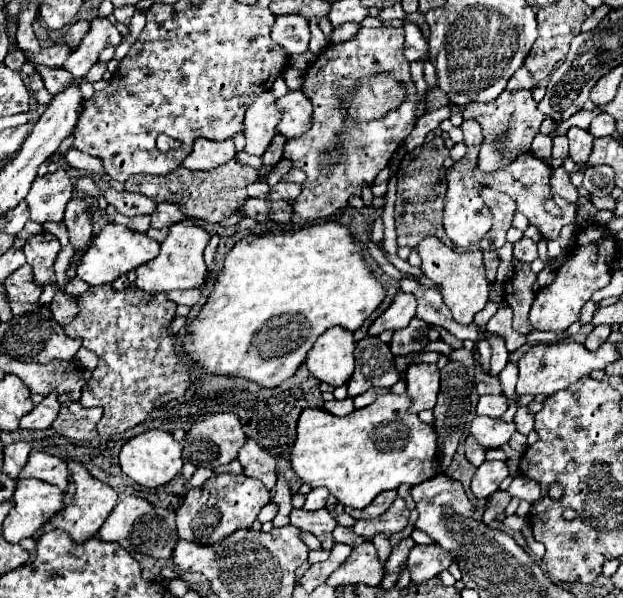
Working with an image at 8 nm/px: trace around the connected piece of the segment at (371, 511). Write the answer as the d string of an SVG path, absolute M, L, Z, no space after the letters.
M388 491L388 493L380 493L380 495L376 495L376 499L372 501L372 505L368 505L366 509L360 509L360 511L356 511L356 509L346 509L346 513L350 513L354 519L376 519L376 517L380 517L388 507L390 507L390 503L396 499L396 491Z

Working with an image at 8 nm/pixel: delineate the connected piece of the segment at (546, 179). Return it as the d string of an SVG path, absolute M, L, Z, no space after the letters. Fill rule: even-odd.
M520 153L520 157L516 157L514 163L506 165L504 169L486 173L484 179L482 179L482 183L484 183L486 187L492 187L492 189L502 191L502 193L506 193L508 197L512 197L512 199L516 201L516 209L528 217L530 225L538 227L538 231L542 233L544 239L558 239L560 229L562 229L564 225L570 225L570 223L574 225L574 223L576 223L576 205L574 205L574 203L568 203L568 201L562 199L560 195L554 195L554 193L552 193L550 177L552 177L552 169L550 169L550 165L548 165L544 159L538 159L538 157L534 157L532 153ZM546 197L552 197L554 203L558 203L558 207L560 207L560 215L558 215L558 217L546 213L546 211L542 209L542 203L544 203Z

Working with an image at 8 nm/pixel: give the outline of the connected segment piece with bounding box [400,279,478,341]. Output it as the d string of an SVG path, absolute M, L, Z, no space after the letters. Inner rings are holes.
M400 279L400 287L402 291L408 291L408 293L414 293L416 299L418 299L418 311L416 315L426 321L428 325L434 325L434 327L444 327L446 331L450 331L452 335L456 335L458 339L476 339L478 337L478 327L476 325L458 325L452 315L450 315L450 309L444 305L442 301L442 295L434 289L430 289L428 285L420 285L412 279Z

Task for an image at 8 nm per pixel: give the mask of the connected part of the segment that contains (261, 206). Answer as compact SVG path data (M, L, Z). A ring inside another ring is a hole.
M248 199L248 203L244 203L240 207L240 213L254 217L258 223L268 223L270 221L270 201L264 199Z

